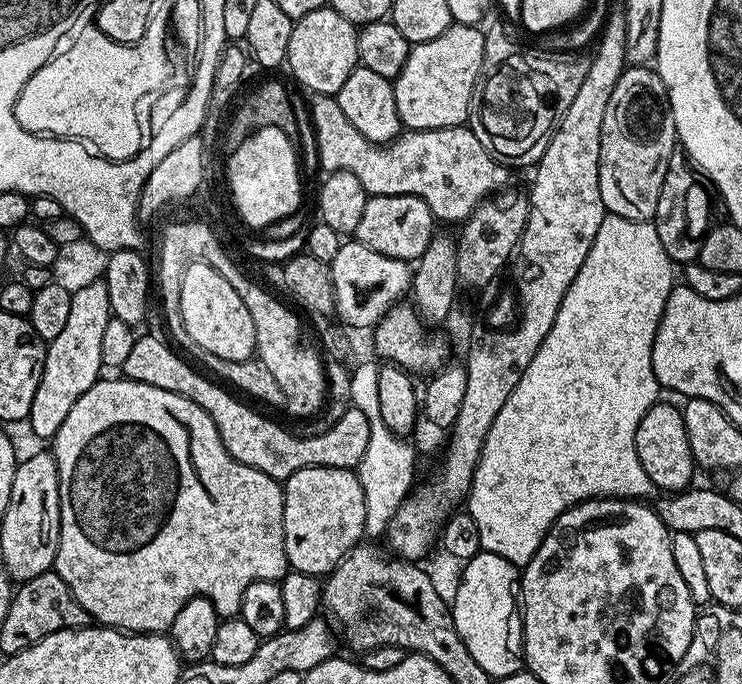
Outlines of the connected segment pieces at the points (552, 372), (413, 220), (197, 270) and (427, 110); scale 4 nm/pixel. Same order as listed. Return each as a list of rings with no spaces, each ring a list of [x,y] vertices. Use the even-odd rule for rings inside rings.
[[[611,214],[605,215],[602,226],[598,226],[594,246],[590,246],[590,254],[586,254],[586,262],[582,262],[582,270],[578,270],[574,282],[570,282],[570,290],[566,290],[562,298],[562,306],[558,306],[558,318],[554,318],[554,326],[550,326],[550,334],[546,334],[546,342],[542,342],[542,346],[538,346],[538,354],[530,358],[530,366],[526,366],[522,378],[518,378],[518,386],[514,386],[510,398],[506,398],[506,406],[498,410],[498,418],[494,418],[494,426],[490,426],[490,434],[486,434],[486,442],[480,451],[480,461],[472,479],[472,488],[466,497],[466,510],[478,525],[478,538],[483,551],[498,554],[498,558],[506,558],[506,562],[523,566],[532,561],[552,524],[567,508],[581,504],[583,500],[648,498],[644,496],[653,495],[650,474],[646,474],[646,470],[642,470],[642,462],[638,462],[636,431],[638,422],[642,422],[646,410],[657,404],[662,395],[660,384],[654,378],[652,347],[654,334],[662,318],[662,310],[666,310],[666,298],[674,287],[672,267],[674,261],[662,246],[662,238],[658,238],[655,223]]]
[[[398,194],[369,196],[354,236],[362,242],[362,246],[370,246],[370,250],[378,250],[378,254],[386,254],[386,258],[415,262],[424,253],[426,246],[430,246],[434,235],[432,224],[432,211],[426,202],[422,202],[422,198]]]
[[[203,262],[187,265],[181,282],[180,302],[186,332],[202,349],[229,362],[242,362],[256,356],[254,318],[250,318],[246,302],[238,298],[238,290],[234,290],[218,270]]]
[[[455,22],[438,38],[411,45],[406,66],[402,66],[392,86],[401,125],[408,130],[461,127],[472,110],[485,50],[484,32],[477,25]]]

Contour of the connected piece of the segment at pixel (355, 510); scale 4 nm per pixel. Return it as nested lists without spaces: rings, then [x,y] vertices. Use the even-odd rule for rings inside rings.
[[[303,468],[289,480],[283,481],[284,509],[282,510],[282,534],[286,546],[286,558],[293,572],[327,577],[329,572],[344,561],[351,548],[365,539],[366,494],[362,494],[359,475],[350,468]]]

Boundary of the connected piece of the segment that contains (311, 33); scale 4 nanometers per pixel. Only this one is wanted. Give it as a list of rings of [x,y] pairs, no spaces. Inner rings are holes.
[[[331,6],[310,10],[310,14],[299,17],[293,23],[286,68],[292,71],[293,78],[302,87],[309,88],[309,93],[317,96],[335,96],[338,90],[342,90],[342,82],[346,82],[346,78],[350,78],[350,74],[359,64],[357,25],[351,24],[346,18],[342,18],[342,14],[338,14]]]

